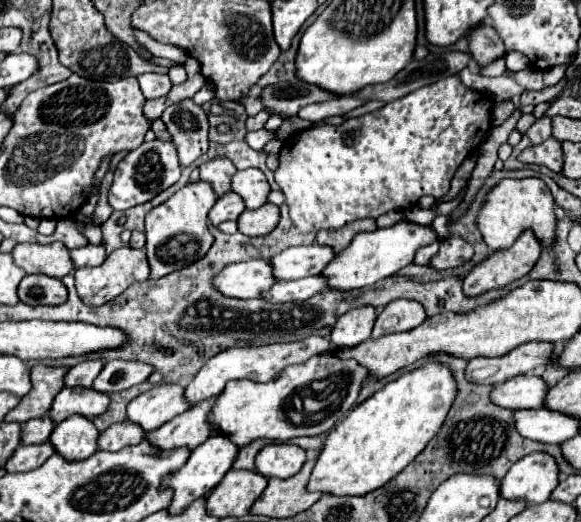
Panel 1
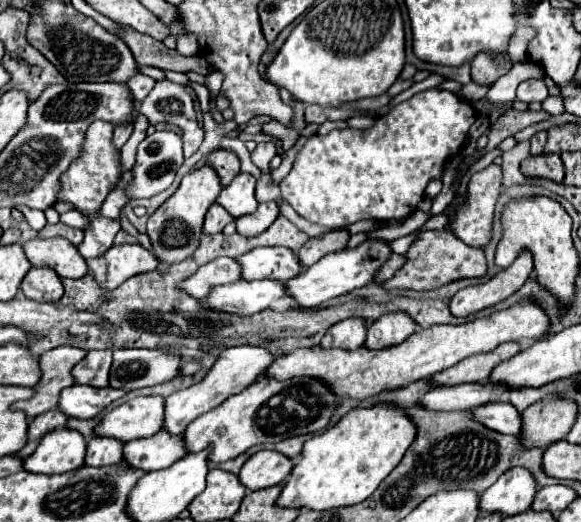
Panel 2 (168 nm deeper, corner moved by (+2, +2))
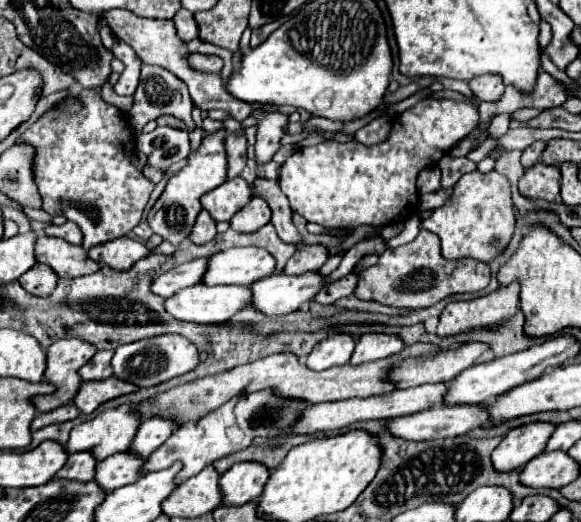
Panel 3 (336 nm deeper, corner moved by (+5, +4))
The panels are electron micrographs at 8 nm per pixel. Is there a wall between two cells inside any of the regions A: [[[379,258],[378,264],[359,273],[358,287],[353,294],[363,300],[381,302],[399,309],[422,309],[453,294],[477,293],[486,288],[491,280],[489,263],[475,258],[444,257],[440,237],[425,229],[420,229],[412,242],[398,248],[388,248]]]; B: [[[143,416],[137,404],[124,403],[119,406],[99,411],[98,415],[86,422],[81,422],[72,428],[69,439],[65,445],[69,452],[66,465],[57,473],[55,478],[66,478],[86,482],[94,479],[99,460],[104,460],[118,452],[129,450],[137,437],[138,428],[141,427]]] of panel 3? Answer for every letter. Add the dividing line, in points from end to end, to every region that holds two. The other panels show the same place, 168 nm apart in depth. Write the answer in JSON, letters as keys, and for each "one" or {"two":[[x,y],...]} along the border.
{"A":"one","B":{"two":[[69,453],[87,450],[98,460]]}}

